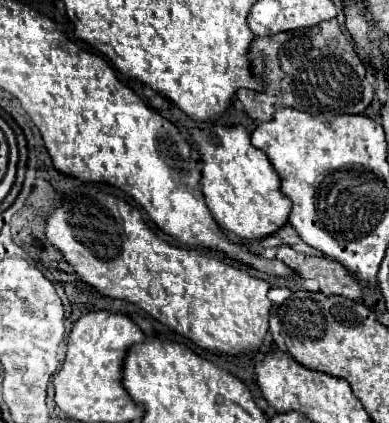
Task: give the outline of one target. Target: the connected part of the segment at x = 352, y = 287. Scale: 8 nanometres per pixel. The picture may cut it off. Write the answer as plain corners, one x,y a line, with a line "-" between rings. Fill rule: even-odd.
280,246
276,250
276,258
282,260
288,268
294,268
294,272
300,278
318,280
322,294
338,294
352,300
362,298
362,286
350,272
346,272
346,268
340,262
318,256
306,256
294,252
290,246

